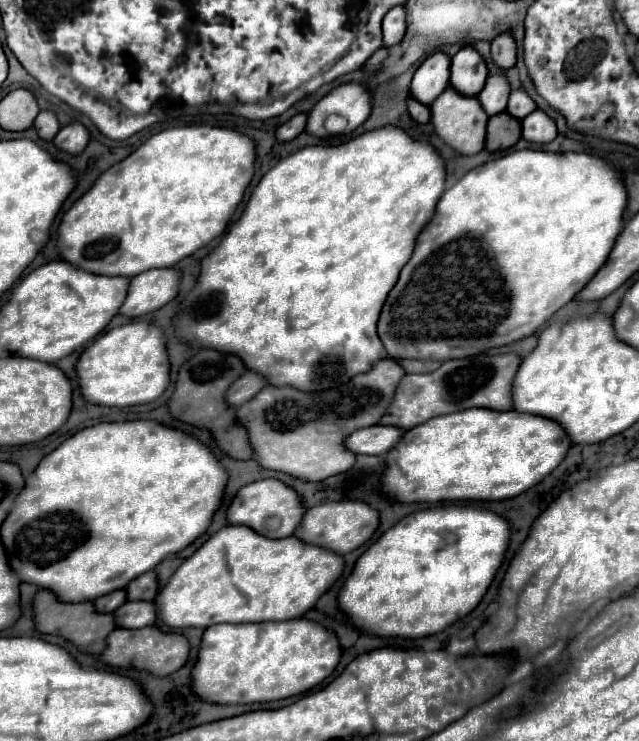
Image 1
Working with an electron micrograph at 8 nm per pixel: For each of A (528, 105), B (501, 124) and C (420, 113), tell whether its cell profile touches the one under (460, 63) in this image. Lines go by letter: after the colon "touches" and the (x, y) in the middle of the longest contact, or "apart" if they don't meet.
A: apart
B: apart
C: apart

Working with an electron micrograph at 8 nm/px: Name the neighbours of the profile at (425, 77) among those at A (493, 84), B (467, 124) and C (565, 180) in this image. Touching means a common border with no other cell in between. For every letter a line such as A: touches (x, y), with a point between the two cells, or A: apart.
A: apart
B: touches (438, 95)
C: apart

